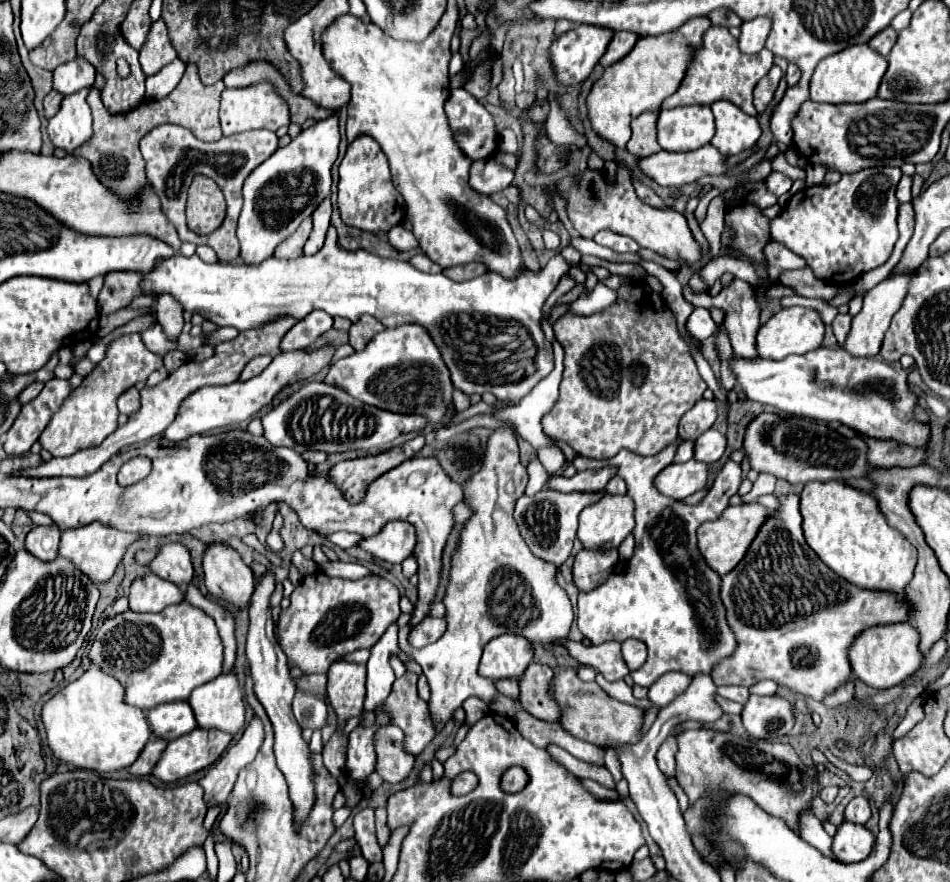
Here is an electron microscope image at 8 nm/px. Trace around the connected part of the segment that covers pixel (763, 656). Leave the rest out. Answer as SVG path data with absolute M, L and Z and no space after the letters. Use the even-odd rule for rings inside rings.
M785 495L779 497L779 503L781 503L779 511L771 515L759 529L759 535L751 543L745 559L731 573L723 575L721 599L727 609L729 627L733 629L739 645L731 657L723 659L723 663L719 663L713 669L713 681L715 685L751 687L757 681L773 679L795 693L821 701L827 695L831 695L831 691L837 691L837 687L853 679L847 651L855 635L879 623L883 625L907 623L911 605L905 601L903 595L891 591L861 589L839 577L835 571L831 571L805 543L801 531L799 497Z

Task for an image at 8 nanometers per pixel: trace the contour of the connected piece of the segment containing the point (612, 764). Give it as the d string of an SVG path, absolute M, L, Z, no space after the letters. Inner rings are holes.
M605 751L605 767L611 771L611 775L615 777L615 781L621 779L621 773L619 773L619 761L617 761L617 757L613 755L613 751Z

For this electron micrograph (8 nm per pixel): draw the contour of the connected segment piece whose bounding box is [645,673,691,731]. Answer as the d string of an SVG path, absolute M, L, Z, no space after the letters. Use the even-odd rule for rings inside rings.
M665 673L663 677L657 679L655 685L649 687L651 709L645 713L645 731L649 731L649 727L657 719L657 711L663 709L667 703L671 703L677 695L681 695L689 683L691 677L685 673Z

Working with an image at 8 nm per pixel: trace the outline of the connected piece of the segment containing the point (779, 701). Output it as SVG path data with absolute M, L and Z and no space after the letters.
M751 695L743 709L743 725L753 739L777 739L789 735L795 725L791 703L781 695Z

